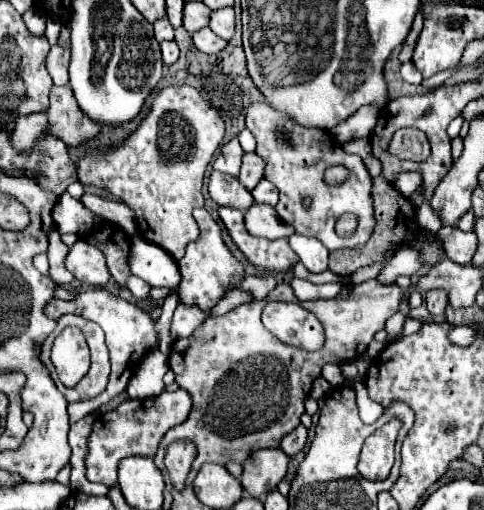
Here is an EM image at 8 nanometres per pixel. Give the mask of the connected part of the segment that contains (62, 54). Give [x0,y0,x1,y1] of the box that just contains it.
[46,45,70,85]

